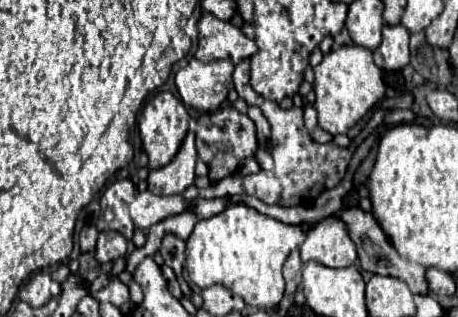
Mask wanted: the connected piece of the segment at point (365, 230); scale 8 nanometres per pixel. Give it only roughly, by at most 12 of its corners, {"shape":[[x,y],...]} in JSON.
{"shape":[[371,212],[333,214],[345,222],[361,268],[401,278],[429,294],[425,266],[397,254]]}

